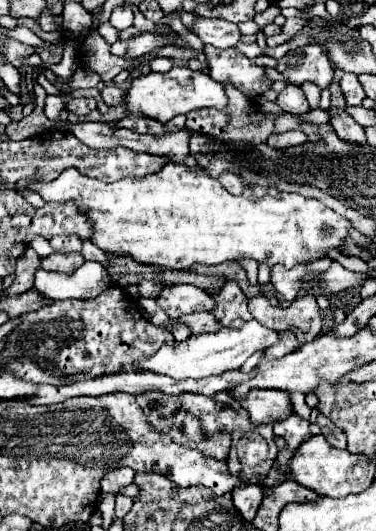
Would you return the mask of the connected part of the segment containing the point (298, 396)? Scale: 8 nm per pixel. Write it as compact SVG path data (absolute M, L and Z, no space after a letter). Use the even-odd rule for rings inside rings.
M299 392L290 393L293 411L300 417L309 420L312 409L305 402L305 395Z

